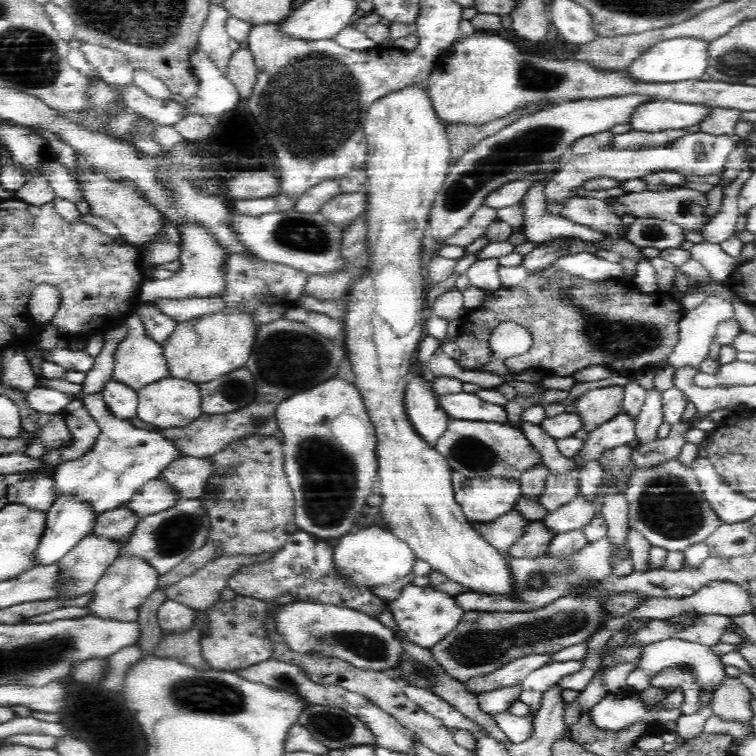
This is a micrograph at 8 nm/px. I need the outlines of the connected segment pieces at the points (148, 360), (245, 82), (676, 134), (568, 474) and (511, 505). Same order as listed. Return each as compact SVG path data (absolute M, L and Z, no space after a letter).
M131 314L125 323L132 325L132 332L119 344L112 380L138 392L146 385L170 377L163 346L144 335L139 315Z
M239 47L238 50L234 50L228 58L228 64L224 71L225 75L234 82L245 102L255 86L253 52L249 47Z
M668 129L660 132L644 132L631 130L615 136L615 148L642 148L649 146L662 146L673 143L675 140L694 133L697 129Z
M580 466L570 471L552 473L546 484L546 492L540 495L540 502L554 512L564 504L575 500L580 491Z
M454 472L453 482L456 501L471 522L485 523L501 518L516 510L524 496L519 479L468 478Z

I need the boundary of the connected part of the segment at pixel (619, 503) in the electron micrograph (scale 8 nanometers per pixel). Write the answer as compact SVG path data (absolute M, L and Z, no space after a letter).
M610 494L600 514L606 519L608 525L607 536L613 538L613 542L627 540L629 530L629 505L625 500L625 494Z

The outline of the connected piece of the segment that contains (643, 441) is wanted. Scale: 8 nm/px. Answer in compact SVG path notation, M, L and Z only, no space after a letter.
M653 388L645 395L645 403L635 420L634 442L638 442L639 446L646 446L657 440L658 429L662 423L660 393Z

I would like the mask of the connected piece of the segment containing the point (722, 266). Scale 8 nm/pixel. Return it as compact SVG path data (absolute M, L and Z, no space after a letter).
M702 242L691 248L692 256L699 260L718 282L727 282L735 268L744 260L740 256L730 256L720 247L720 243Z

